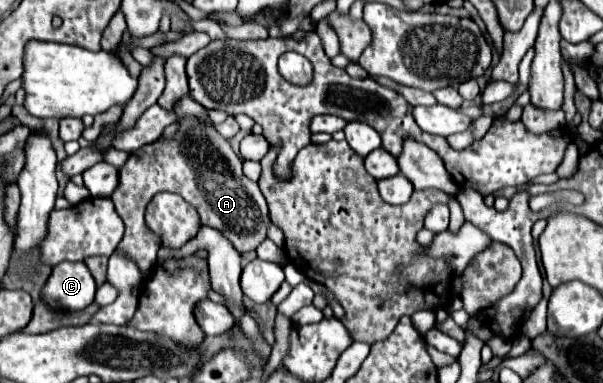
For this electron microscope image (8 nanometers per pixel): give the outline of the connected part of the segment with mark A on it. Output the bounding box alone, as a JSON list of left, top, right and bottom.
[111,116,271,272]

